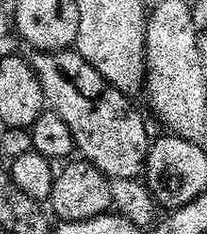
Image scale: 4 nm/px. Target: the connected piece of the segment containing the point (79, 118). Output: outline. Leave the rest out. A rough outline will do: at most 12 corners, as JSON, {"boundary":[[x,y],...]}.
{"boundary":[[69,48],[30,59],[43,102],[107,178],[143,168],[141,115]]}

